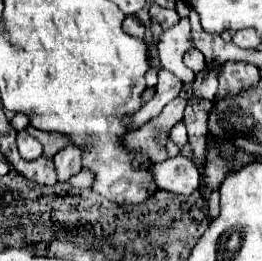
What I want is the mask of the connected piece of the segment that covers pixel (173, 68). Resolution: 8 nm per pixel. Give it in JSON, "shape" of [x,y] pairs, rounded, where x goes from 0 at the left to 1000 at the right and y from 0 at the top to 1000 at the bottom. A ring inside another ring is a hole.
{"shape":[[[695,69],[664,107],[626,115],[611,138],[611,161],[603,161],[603,215],[611,215],[618,261],[672,284],[702,322],[725,322],[740,307],[733,268],[695,268],[702,199],[718,199],[718,184],[733,184],[725,138],[733,138],[725,77]]]}

